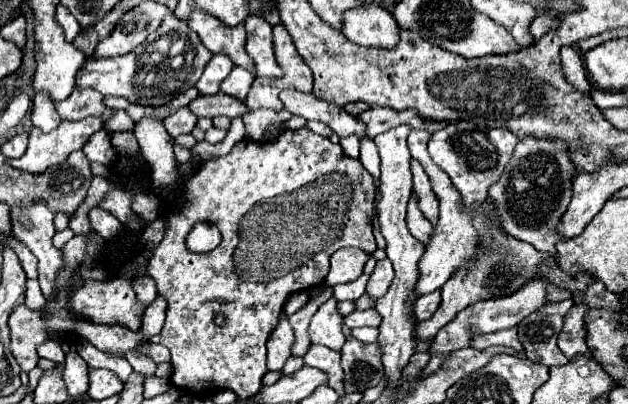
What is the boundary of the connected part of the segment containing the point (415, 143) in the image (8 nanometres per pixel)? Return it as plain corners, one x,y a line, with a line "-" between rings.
412,130
410,136
408,136
410,154
412,154
412,156
422,164
422,168
426,170
426,174
428,174
428,178
430,178
430,184
432,184
432,190
434,190
434,194
436,194
438,200
440,200
440,220
438,220
438,224
436,224
436,228
434,228
432,240
426,244
424,256
422,256
422,260
420,260
420,264
418,264
418,268
420,268
420,280
418,280
418,284
416,284
416,294
412,294
412,300
416,300
416,296
420,296
420,294
428,294
428,292
434,292
434,290
442,288
442,286
454,276
454,272
456,272
458,268
462,268
464,264
468,264
468,262
474,260
476,250
478,250
478,246
480,246
480,234
478,234
478,230
476,230
474,224
472,224
476,216
488,216
488,218
486,218
488,224
494,224
494,228
500,228
500,230
504,232
504,228
502,228
502,224
500,224
500,216
498,216
498,212
496,212
496,208
494,208
494,204
492,204
490,198
486,198
486,200
480,202
480,204
472,204
472,206
466,206
466,204
464,204
460,192
452,186
448,174
446,174
440,166
436,166
436,164
432,162
432,158
428,156
428,152
426,152
428,140
430,140
430,134
428,134
426,130

